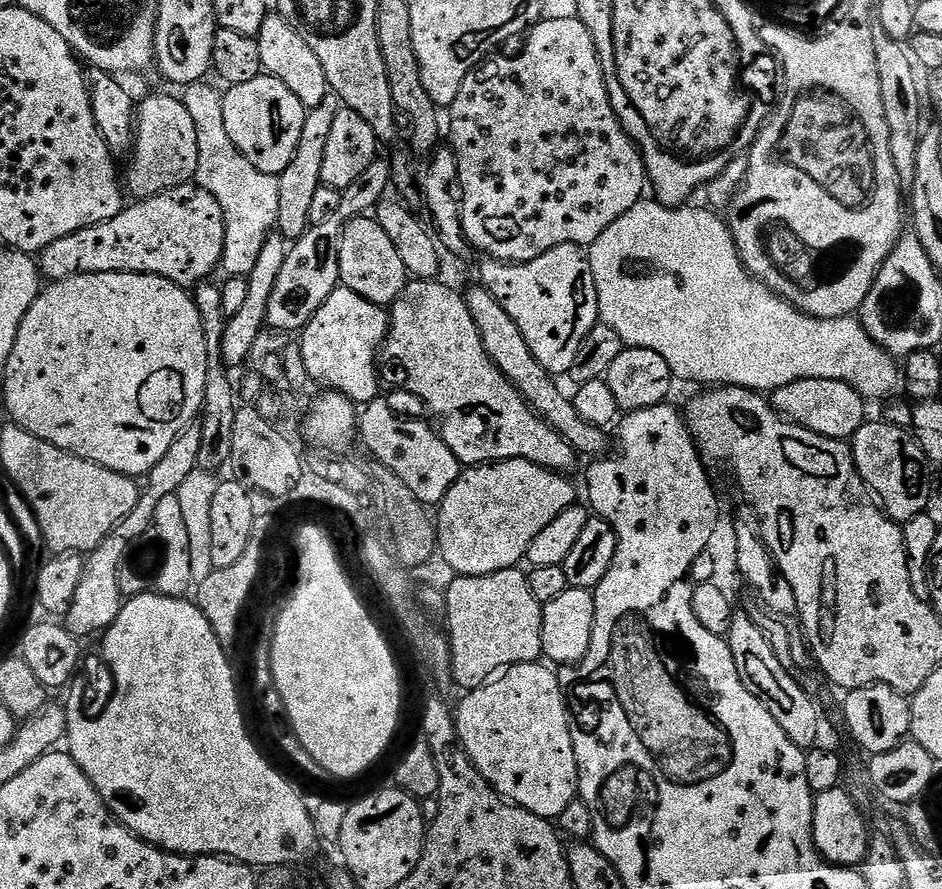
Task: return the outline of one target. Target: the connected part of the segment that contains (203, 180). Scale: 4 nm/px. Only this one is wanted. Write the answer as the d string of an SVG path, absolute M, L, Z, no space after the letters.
M193 82L183 89L182 99L186 110L190 110L190 119L198 133L198 166L195 183L204 188L222 206L226 238L220 259L220 268L225 277L240 276L247 278L258 262L258 254L266 244L266 238L276 228L278 218L278 190L280 177L258 170L250 158L246 158L230 142L226 134L226 118L222 118L224 98L221 89L211 88L208 82Z

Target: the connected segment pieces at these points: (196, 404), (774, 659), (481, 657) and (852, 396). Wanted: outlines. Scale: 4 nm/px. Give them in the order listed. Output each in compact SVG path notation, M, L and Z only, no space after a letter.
M81 272L79 276L49 283L30 306L26 318L22 318L22 326L18 330L14 350L10 350L10 358L6 362L6 374L2 378L4 408L8 411L7 419L22 430L34 434L34 438L42 438L42 442L50 442L70 454L101 464L103 468L120 472L124 476L141 478L140 476L146 475L151 468L156 468L163 462L164 455L171 450L172 443L180 436L180 431L195 416L201 415L204 407L206 374L207 348L202 318L199 316L198 306L193 297L185 289L154 274Z
M746 614L733 615L732 625L727 634L727 642L734 654L736 675L750 694L757 696L774 714L774 722L786 730L790 742L794 742L802 749L809 749L817 743L816 735L820 732L820 716L816 713L816 704L808 697L809 693L802 685L778 662L778 654L774 654L774 646L754 626L754 622Z
M519 567L507 568L506 570L498 570L494 574L486 574L485 576L456 576L452 585L446 588L446 613L448 612L448 628L446 627L446 635L448 637L449 646L452 650L452 678L455 687L464 688L463 690L471 690L481 688L489 680L493 679L501 670L512 668L515 664L535 664L542 656L542 618L544 610L538 602L538 598L534 598L534 594L530 590L530 582L528 581L528 572Z
M799 380L790 382L790 386L782 386L771 393L770 403L785 420L802 425L819 436L834 438L845 442L852 437L866 421L864 407L866 401L846 382L837 380Z

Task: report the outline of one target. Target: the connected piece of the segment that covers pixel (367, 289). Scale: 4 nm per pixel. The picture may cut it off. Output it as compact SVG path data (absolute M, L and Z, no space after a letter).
M357 218L345 226L340 242L339 283L343 287L354 290L354 294L362 294L362 298L370 302L390 306L402 294L409 279L406 266L402 266L402 258L398 258L398 250L394 250L394 242L386 238L386 230L382 230L375 219Z

